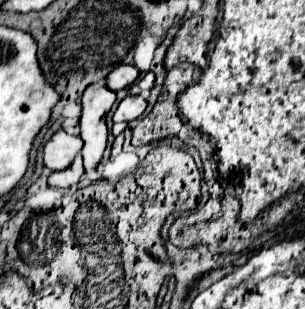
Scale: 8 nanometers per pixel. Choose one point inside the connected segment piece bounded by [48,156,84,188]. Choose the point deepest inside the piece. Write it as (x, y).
(71, 176)

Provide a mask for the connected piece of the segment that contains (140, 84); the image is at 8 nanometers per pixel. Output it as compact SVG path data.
M146 74L142 79L136 81L130 88L130 95L140 95L147 98L150 94L150 88L154 86L154 74Z

